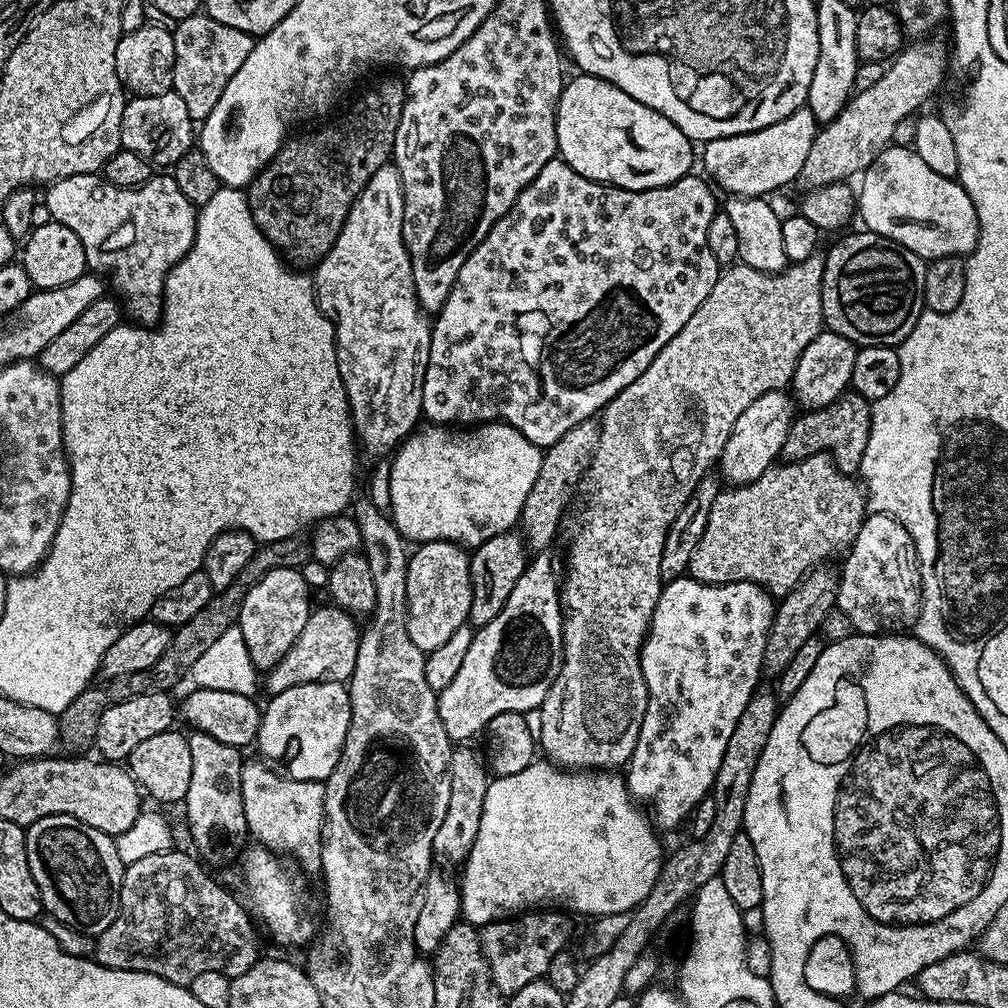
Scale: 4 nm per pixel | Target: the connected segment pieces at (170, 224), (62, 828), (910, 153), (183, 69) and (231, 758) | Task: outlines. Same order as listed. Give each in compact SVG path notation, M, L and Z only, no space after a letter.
M99 175L71 176L55 181L47 189L46 201L52 219L62 226L70 226L82 242L88 268L93 273L112 276L110 288L122 301L122 308L133 321L141 326L155 326L164 315L164 283L170 270L192 249L196 237L197 205L188 201L186 194L178 190L178 182L172 175L153 175L139 188L119 188L109 184Z
M47 816L27 825L24 841L26 862L30 862L30 874L38 882L43 911L82 934L99 938L112 925L120 909L120 887L126 866L118 858L115 839L73 816Z
M911 147L885 148L859 180L858 216L864 219L867 231L898 242L925 262L947 256L964 258L976 248L980 223L970 194L966 194L959 179L934 174Z
M197 14L179 21L171 29L174 40L173 86L171 91L186 102L186 110L190 110L193 122L202 122L218 106L218 98L222 98L222 90L242 70L242 62L250 58L254 38L242 30L234 30L234 26L222 26L222 22L214 22L206 14Z
M189 731L187 738L192 769L190 790L186 790L182 809L188 815L188 832L196 843L195 851L209 865L232 860L235 856L237 859L243 853L250 836L242 806L242 766L245 761L240 757L241 749L226 746L226 742L218 742L218 738L205 732Z

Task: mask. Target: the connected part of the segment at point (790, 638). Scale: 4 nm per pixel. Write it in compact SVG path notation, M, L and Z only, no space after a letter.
M821 566L812 569L793 592L788 592L775 605L764 651L763 671L765 673L784 672L786 666L790 666L791 660L794 659L794 654L798 654L801 646L820 632L826 614L836 608L836 591L839 588L840 581L837 573L835 571L832 573L828 566Z

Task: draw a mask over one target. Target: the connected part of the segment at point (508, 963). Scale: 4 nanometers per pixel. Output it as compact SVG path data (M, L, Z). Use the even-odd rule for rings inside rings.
M533 910L519 918L496 920L480 928L482 950L501 993L513 994L535 980L543 980L560 952L572 940L571 915L560 910Z

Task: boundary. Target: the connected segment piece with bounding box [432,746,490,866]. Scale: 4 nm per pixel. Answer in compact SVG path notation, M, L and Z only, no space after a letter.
M468 746L453 747L452 756L448 760L448 781L450 782L450 802L446 805L446 818L442 818L442 826L438 826L438 834L434 834L433 853L456 866L463 865L474 846L474 838L478 838L478 822L482 822L482 806L486 802L486 790L490 783L490 772L485 761L475 756Z

